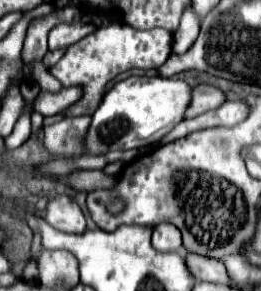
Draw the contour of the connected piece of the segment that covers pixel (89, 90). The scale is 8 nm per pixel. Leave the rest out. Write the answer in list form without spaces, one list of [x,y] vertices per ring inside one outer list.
[[[107,25],[91,35],[83,37],[81,41],[73,43],[67,47],[65,55],[59,59],[55,67],[51,67],[51,73],[63,83],[63,87],[83,87],[83,97],[79,103],[73,103],[67,108],[65,117],[77,117],[77,115],[93,115],[95,109],[99,107],[99,99],[105,95],[105,87],[111,79],[115,79],[119,73],[131,71],[131,69],[157,69],[161,67],[171,53],[173,45],[173,35],[163,29],[131,29],[127,25]]]

